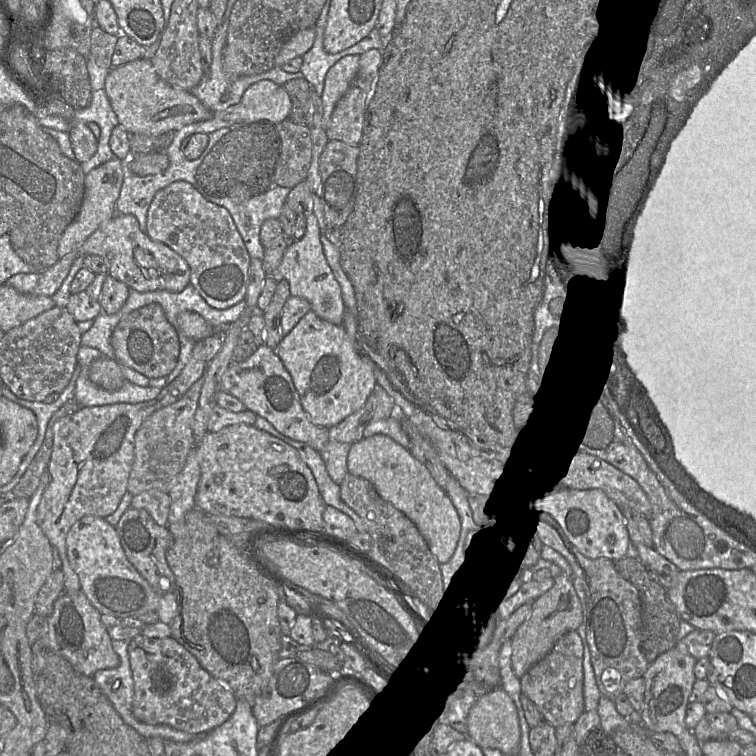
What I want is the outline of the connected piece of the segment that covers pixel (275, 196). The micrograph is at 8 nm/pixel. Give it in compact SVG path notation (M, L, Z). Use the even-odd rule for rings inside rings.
M275 185L265 193L243 203L236 203L231 198L219 197L213 197L213 203L228 210L250 258L263 261L265 248L260 242L262 223L269 218L279 218L289 192L289 188Z

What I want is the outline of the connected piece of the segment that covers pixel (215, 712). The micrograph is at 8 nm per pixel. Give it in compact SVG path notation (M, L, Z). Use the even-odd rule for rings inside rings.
M141 634L128 645L129 663L134 681L132 712L146 724L164 724L190 734L208 733L223 724L234 712L237 698L222 682L210 675L174 638L148 638Z

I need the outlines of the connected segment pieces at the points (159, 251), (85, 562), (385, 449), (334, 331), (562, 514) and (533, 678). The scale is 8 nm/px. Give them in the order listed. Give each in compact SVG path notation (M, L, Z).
M117 214L104 223L77 249L60 258L56 264L43 270L33 294L52 297L67 277L76 258L99 255L108 265L108 275L139 292L167 290L181 292L190 284L190 268L183 257L167 245L152 240L140 229L139 222L131 214Z
M84 516L76 521L67 533L66 548L81 590L101 614L125 618L155 611L160 622L170 625L173 621L178 611L177 587L174 592L157 594L128 560L115 526L105 518Z
M385 435L363 438L351 444L347 457L347 468L348 473L369 481L382 499L392 504L415 524L429 550L440 564L448 561L460 532L458 513L445 490L437 484L428 469L413 457L409 449Z
M311 309L281 338L275 352L292 378L304 411L317 426L330 428L358 411L377 385L371 367L355 350L344 326L320 319Z
M601 490L563 491L556 497L540 497L538 507L558 526L567 540L589 559L619 560L632 552L625 518L618 506Z
M577 631L563 635L552 650L520 678L520 685L521 693L536 706L544 721L555 728L574 724L585 712L583 645Z

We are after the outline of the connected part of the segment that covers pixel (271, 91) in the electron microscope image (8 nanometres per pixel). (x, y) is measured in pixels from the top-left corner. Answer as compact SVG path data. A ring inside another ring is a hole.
M270 80L252 84L244 92L241 105L244 107L242 122L268 121L273 124L288 119L291 100L286 90Z

